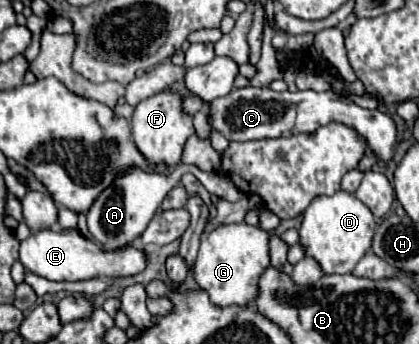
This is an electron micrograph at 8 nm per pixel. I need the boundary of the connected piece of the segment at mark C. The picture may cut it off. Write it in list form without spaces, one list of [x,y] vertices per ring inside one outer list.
[[[252,86],[234,88],[230,94],[208,102],[208,116],[212,118],[212,128],[230,142],[264,140],[264,138],[314,132],[318,130],[318,124],[328,124],[336,120],[356,128],[358,134],[366,138],[368,148],[380,160],[390,160],[396,150],[396,124],[390,116],[386,116],[380,110],[360,108],[358,104],[336,92],[312,92],[312,90],[274,92],[270,88],[252,88]]]

